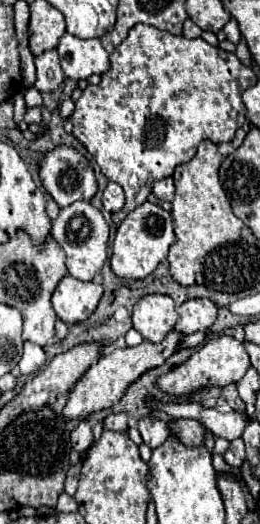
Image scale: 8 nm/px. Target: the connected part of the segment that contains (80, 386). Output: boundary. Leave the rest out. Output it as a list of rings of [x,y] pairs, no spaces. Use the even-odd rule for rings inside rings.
[[[171,330],[159,344],[153,344],[149,340],[143,340],[139,346],[133,346],[133,348],[115,348],[111,350],[109,354],[103,354],[97,364],[93,364],[79,380],[77,384],[73,386],[73,390],[69,392],[69,398],[67,398],[67,404],[61,412],[61,416],[69,422],[69,420],[83,420],[87,418],[89,414],[93,412],[99,412],[99,410],[105,410],[105,408],[111,408],[115,406],[121,396],[125,394],[125,390],[141,376],[145,374],[147,370],[151,368],[157,368],[161,366],[173,352],[177,352],[177,346],[181,342],[181,334],[177,334],[175,330]]]

